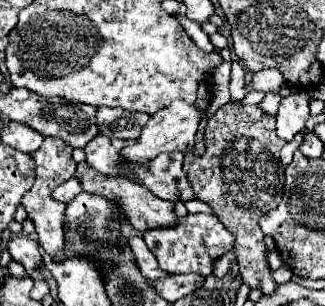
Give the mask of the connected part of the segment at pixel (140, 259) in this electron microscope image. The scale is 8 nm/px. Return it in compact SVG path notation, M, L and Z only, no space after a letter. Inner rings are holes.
M139 235L129 237L129 245L131 245L131 249L133 249L135 257L137 257L137 263L139 263L141 273L143 273L149 281L159 281L159 279L165 279L165 277L167 277L167 273L159 267L155 255L147 249L145 241L143 241Z

